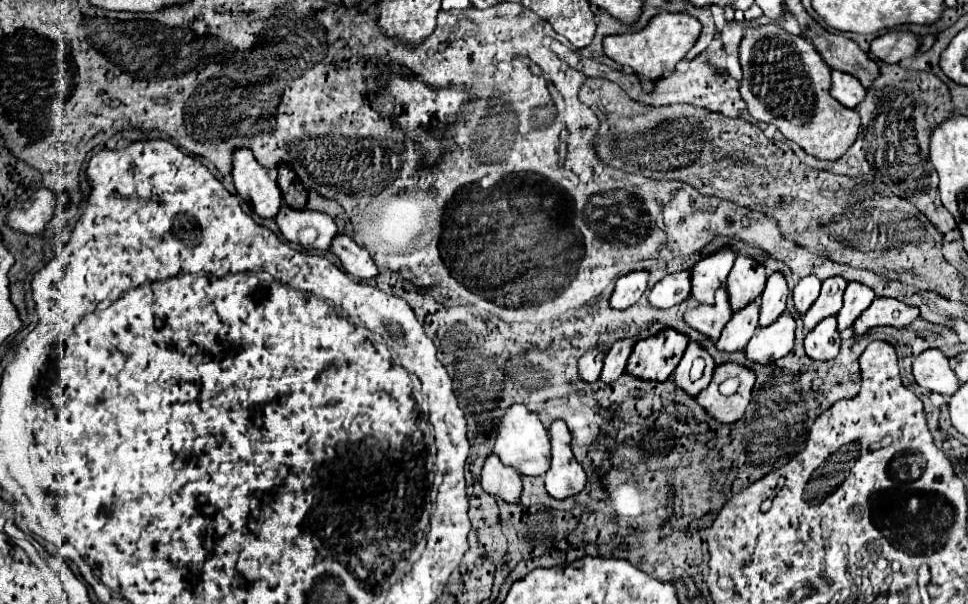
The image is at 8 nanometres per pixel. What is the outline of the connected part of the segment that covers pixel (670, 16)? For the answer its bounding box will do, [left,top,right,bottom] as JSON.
[604,11,702,93]

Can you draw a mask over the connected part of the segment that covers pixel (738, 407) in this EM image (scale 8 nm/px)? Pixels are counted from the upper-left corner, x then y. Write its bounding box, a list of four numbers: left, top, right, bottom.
[696,363,754,425]

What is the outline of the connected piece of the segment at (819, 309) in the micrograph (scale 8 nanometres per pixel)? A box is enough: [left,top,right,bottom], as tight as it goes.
[802,277,848,331]

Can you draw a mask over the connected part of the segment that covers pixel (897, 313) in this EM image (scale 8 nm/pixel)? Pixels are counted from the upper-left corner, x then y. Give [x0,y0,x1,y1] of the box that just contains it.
[854,297,918,337]

